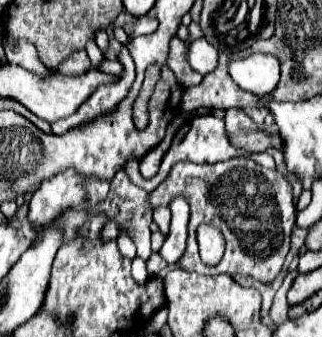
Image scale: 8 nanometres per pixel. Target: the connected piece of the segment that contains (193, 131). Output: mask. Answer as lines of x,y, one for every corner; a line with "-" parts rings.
212,114
194,116
194,118
186,120
186,122
178,128
178,132
174,134
172,146
170,146
170,148
168,148
168,152
164,154
162,164
160,164
160,170
158,170
158,174
156,174
154,178
144,180
144,178
140,176
140,172
138,172
138,162
136,162
136,160
128,160
128,164
126,164
126,174
128,174
128,178
130,178
136,186
144,188
146,192
152,192
152,190
156,190
156,188
164,182
164,178
168,176
170,168
172,168
176,162
192,160
192,162
200,162
200,164
202,164
202,162
212,164
212,162
220,162
220,160
234,158
234,156
236,156
236,152
234,152
234,150
240,150
240,148
234,148
234,146
230,144
228,134
226,134
224,130
226,130
226,128
224,128
224,120
220,120
220,118
212,116

